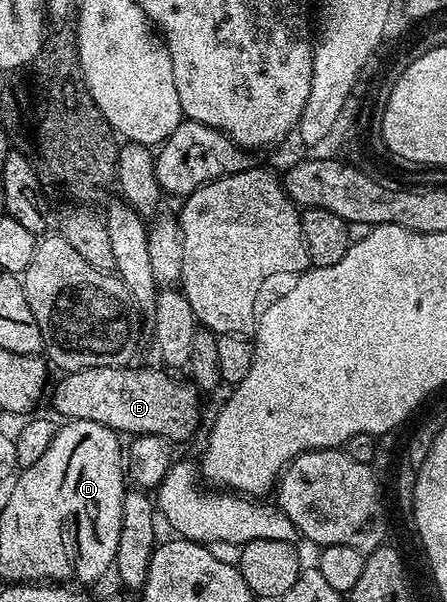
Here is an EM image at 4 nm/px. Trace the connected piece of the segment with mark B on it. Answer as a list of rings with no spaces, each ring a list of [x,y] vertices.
[[[134,365],[102,366],[101,368],[85,368],[73,370],[62,375],[63,379],[50,391],[51,402],[63,420],[93,420],[97,424],[107,426],[120,436],[136,434],[152,434],[161,436],[172,444],[183,442],[199,426],[200,391],[190,381],[182,382],[179,376],[172,376],[166,369],[150,370],[143,366],[134,370]]]

